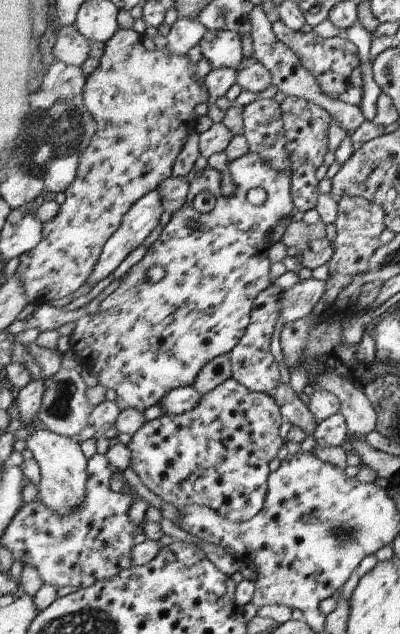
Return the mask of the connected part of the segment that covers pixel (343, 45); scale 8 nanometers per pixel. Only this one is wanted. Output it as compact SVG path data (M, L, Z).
M276 18L273 19L272 29L275 36L291 48L301 60L301 64L313 74L321 92L325 92L331 98L359 106L364 95L364 80L361 74L359 51L353 41L344 34L328 39L318 36L313 31L303 34L300 31L291 30Z

